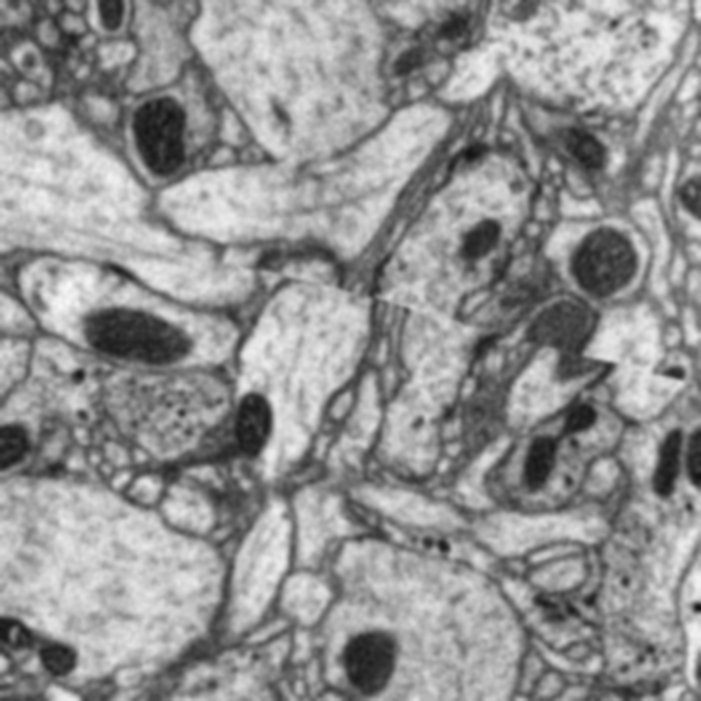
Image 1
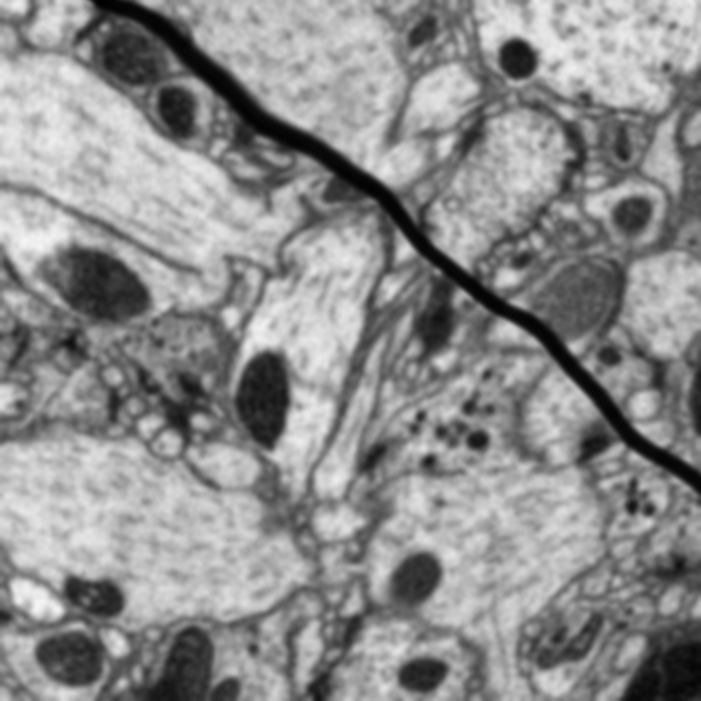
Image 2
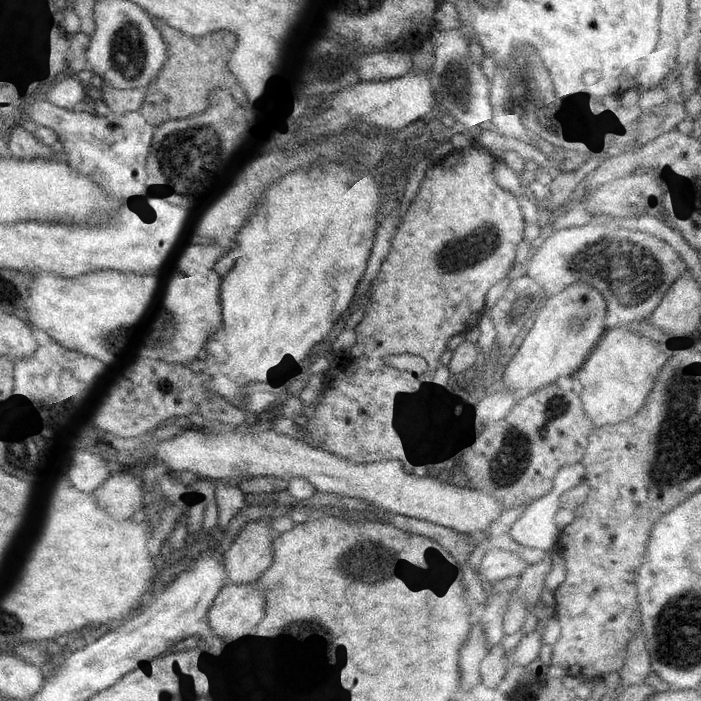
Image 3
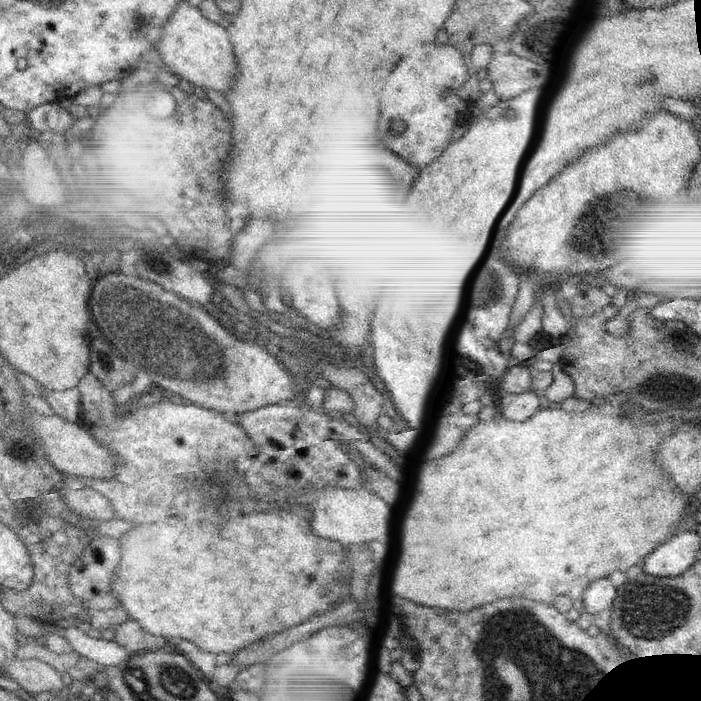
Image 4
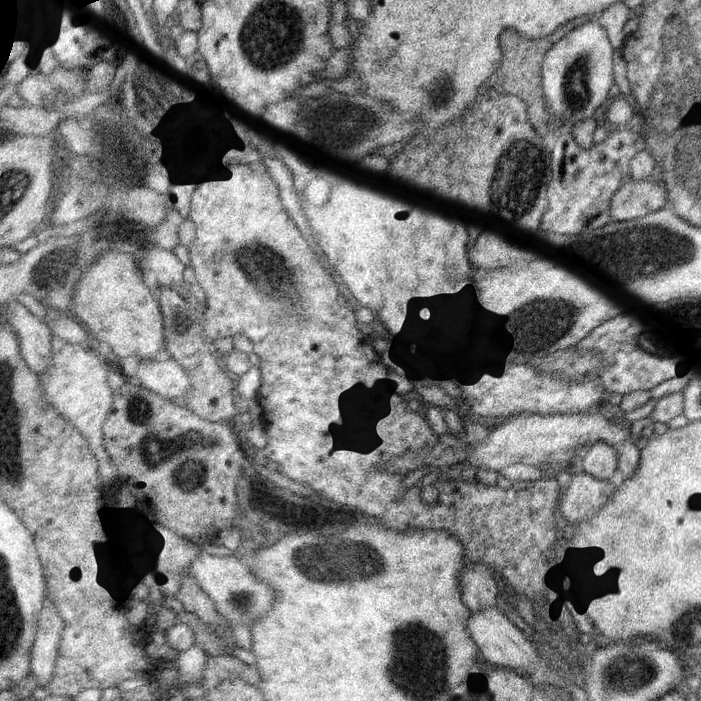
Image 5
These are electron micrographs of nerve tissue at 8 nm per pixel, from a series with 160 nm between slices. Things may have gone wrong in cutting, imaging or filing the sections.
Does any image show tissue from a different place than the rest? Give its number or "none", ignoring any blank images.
none

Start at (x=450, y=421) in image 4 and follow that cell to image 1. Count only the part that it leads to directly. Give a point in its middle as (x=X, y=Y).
(x=193, y=510)

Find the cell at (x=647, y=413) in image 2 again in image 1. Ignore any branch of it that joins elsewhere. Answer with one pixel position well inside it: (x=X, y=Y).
(x=603, y=476)

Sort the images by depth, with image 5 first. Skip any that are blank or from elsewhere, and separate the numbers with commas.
5, 3, 1, 2, 4

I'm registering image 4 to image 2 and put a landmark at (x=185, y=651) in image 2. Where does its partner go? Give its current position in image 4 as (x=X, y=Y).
(x=530, y=626)

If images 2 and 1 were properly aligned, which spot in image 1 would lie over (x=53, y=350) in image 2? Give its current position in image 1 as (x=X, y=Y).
(x=64, y=381)

